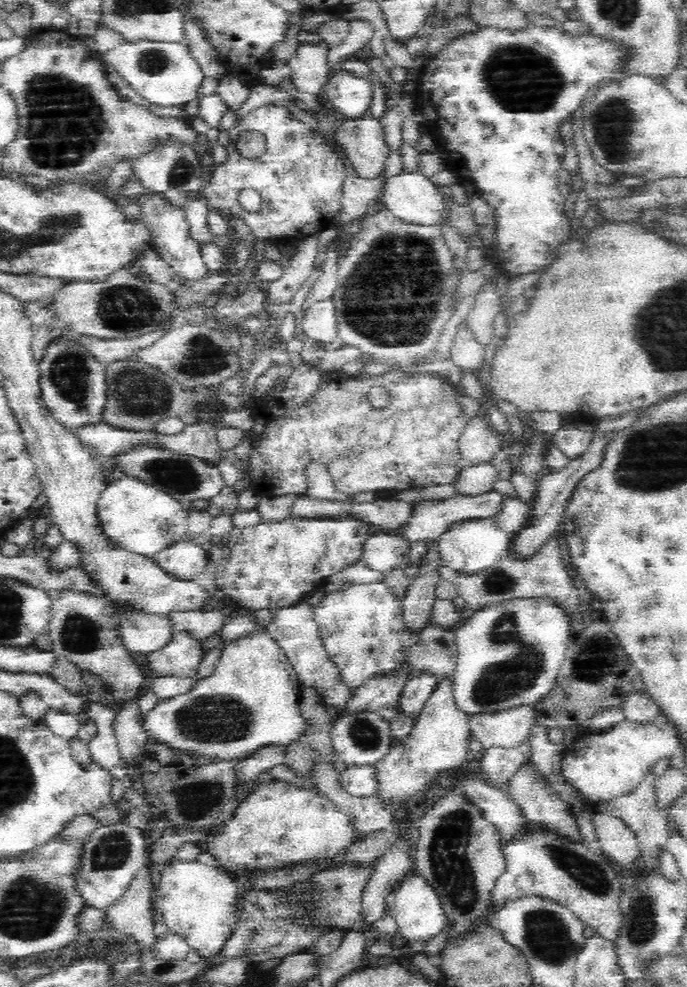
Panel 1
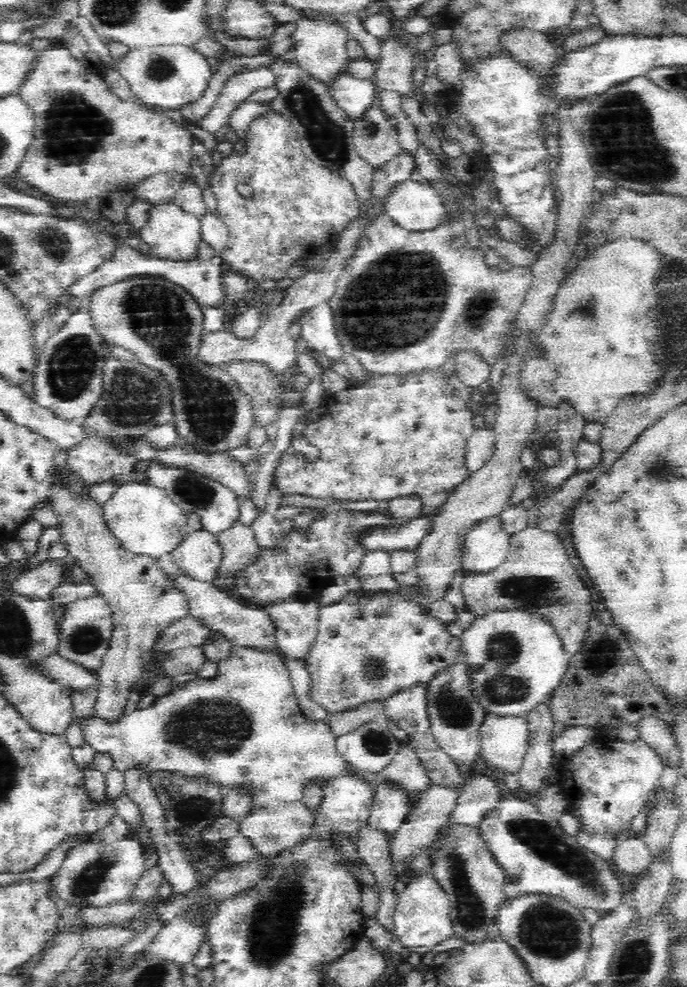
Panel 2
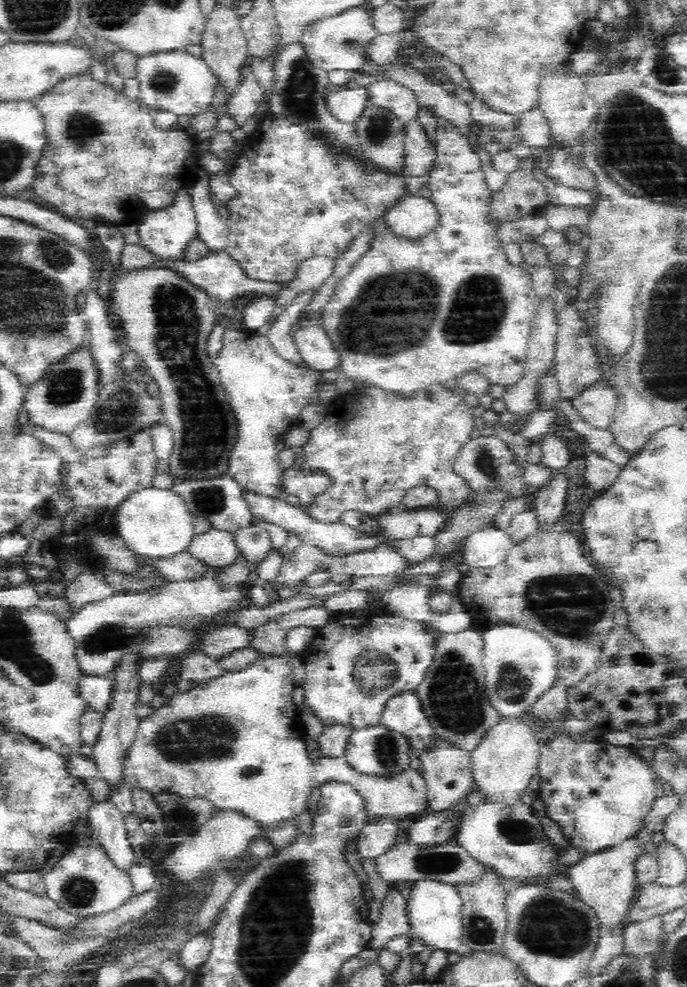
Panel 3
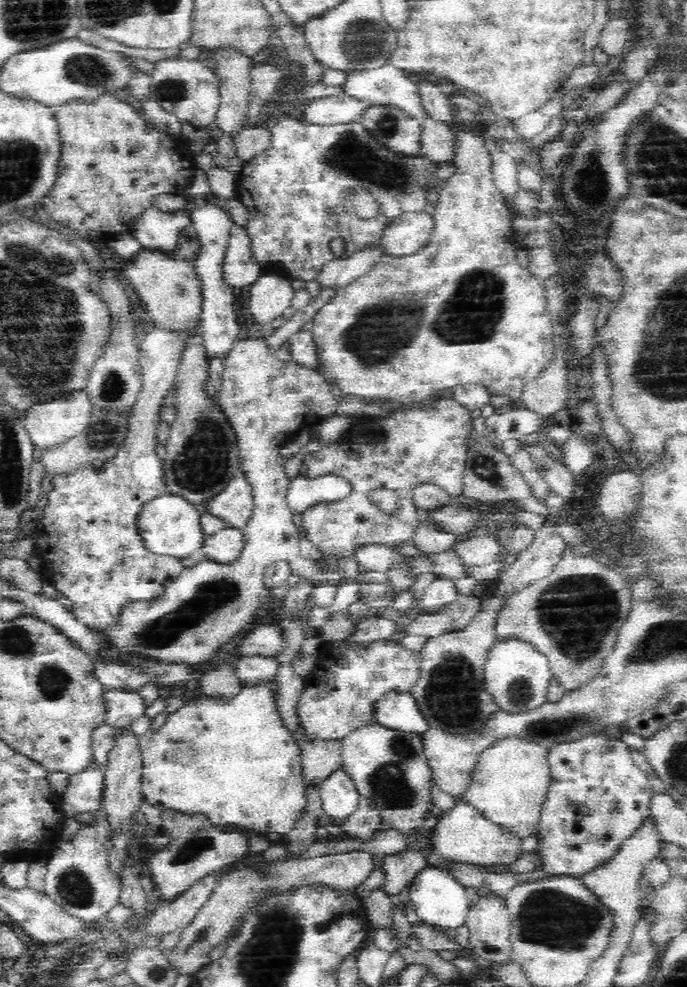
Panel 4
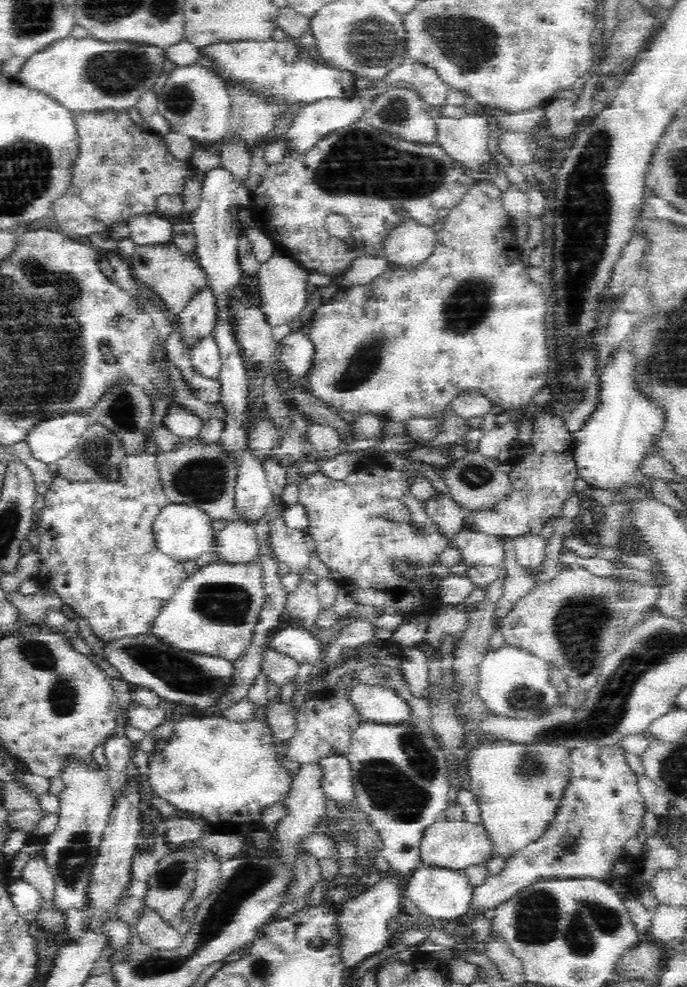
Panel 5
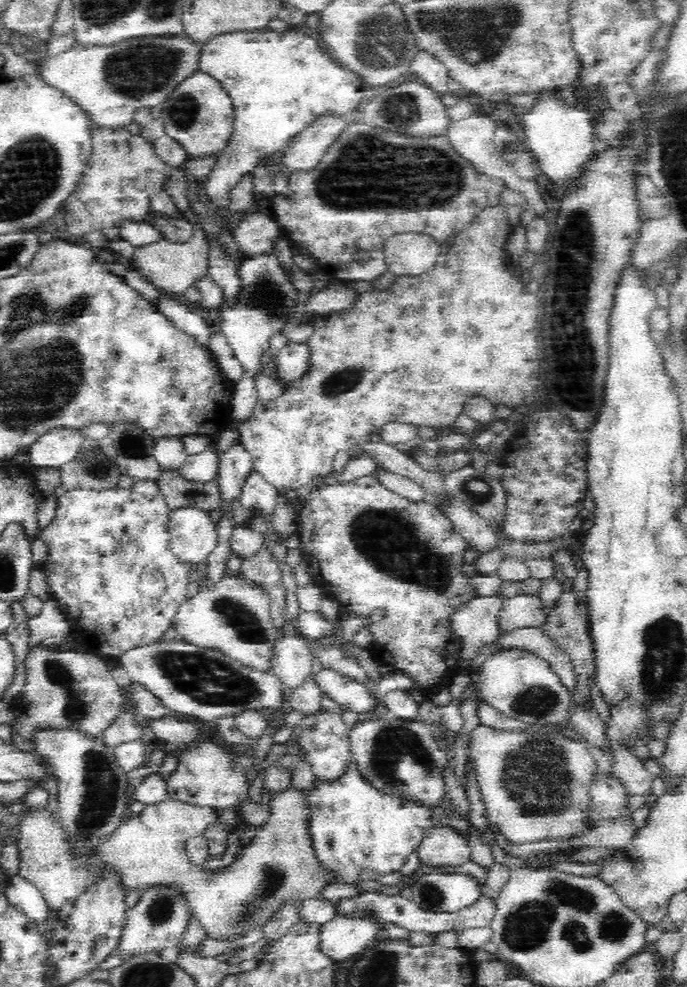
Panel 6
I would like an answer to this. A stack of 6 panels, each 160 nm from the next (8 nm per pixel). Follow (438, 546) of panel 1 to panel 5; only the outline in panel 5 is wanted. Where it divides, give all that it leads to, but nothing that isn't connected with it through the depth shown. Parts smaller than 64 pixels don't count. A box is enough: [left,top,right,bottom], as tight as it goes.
[452,530,504,567]

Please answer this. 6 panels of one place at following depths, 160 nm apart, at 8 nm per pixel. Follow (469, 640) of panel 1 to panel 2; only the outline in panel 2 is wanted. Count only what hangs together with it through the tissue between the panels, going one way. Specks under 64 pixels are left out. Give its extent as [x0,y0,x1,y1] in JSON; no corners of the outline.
[460,610,571,716]

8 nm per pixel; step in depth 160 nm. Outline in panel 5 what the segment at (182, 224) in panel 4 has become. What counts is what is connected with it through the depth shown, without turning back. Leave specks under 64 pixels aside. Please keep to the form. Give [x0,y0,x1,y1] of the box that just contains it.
[127,212,174,244]

